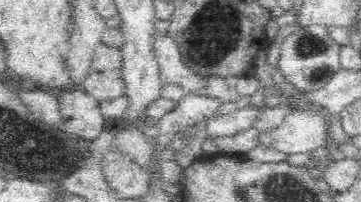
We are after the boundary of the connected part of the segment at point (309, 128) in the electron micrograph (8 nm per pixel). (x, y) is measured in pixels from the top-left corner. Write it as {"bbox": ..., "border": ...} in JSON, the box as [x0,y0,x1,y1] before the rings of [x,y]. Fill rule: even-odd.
{"bbox":[261,107,330,156],"border":[[[302,107],[288,111],[278,127],[263,133],[261,143],[288,156],[312,153],[326,146],[329,132],[330,124],[324,113]]]}

